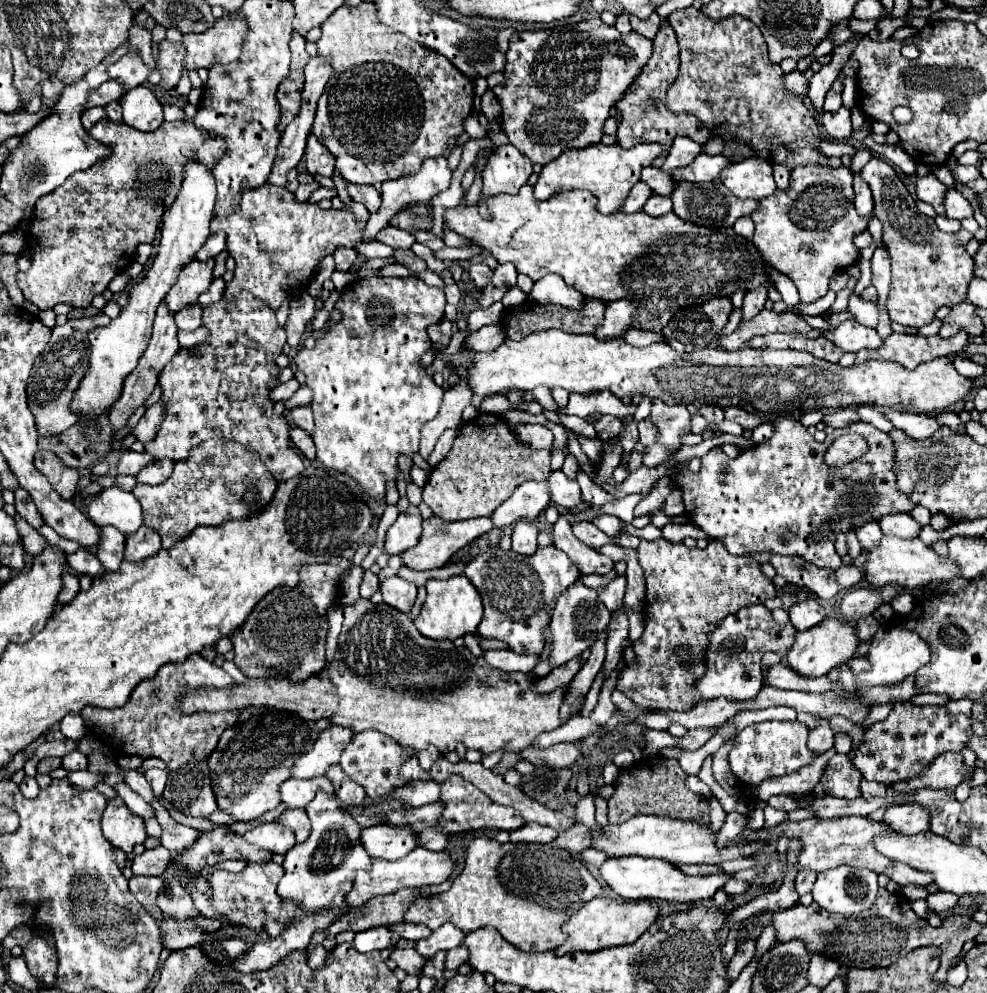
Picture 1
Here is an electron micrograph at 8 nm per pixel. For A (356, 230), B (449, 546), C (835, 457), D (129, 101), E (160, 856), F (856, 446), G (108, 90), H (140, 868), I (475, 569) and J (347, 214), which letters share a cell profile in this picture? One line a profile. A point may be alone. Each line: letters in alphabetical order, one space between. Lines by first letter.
A J
B
C F
D
E H
G
I

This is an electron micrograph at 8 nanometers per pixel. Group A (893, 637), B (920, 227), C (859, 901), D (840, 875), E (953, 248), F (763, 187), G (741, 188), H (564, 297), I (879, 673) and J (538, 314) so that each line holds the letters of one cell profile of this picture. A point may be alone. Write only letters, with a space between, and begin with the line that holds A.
A I
B E
C D
F G
H
J

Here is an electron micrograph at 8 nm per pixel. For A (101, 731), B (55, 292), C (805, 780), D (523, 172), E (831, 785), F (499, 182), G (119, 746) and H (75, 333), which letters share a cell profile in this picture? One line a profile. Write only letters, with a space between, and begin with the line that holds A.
A G
B
C
D F
E
H

